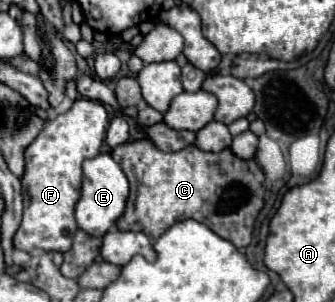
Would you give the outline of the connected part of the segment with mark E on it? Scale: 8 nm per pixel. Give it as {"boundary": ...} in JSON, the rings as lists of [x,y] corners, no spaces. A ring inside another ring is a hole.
{"boundary":[[[99,153],[91,159],[85,159],[83,177],[87,181],[83,181],[81,185],[81,197],[75,205],[75,219],[77,219],[77,225],[89,235],[103,237],[125,211],[125,201],[129,197],[129,181],[123,169],[119,167],[119,163],[115,163],[115,159],[109,153]]]}

